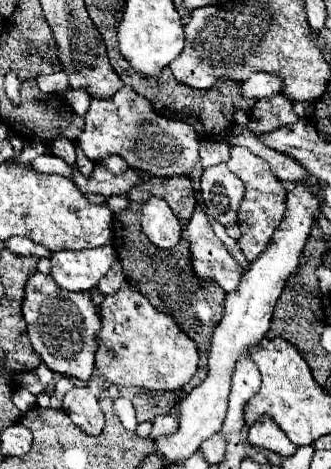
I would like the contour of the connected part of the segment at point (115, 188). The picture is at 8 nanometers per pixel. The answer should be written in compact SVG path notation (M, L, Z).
M72 165L72 181L76 183L76 187L84 193L84 195L116 195L122 191L128 191L130 187L134 187L134 183L138 183L138 175L134 169L128 169L122 175L112 175L104 165L94 167L92 175L86 177L80 173L78 165Z

